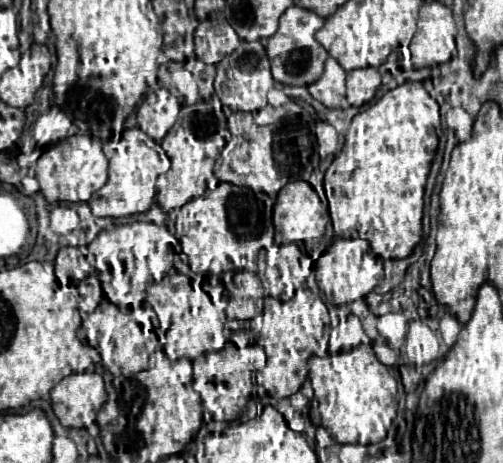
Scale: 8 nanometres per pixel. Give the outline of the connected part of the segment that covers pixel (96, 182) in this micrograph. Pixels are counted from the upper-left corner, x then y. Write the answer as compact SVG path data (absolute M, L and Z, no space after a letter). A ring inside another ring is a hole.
M74 135L44 149L36 163L36 179L48 203L88 201L108 181L108 159L102 153L100 139L92 135Z

